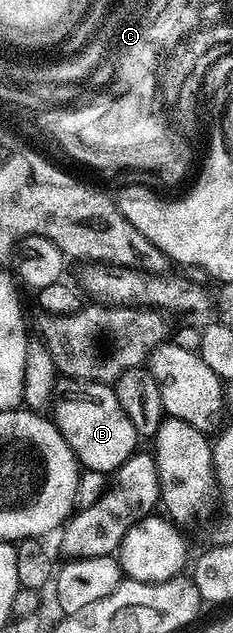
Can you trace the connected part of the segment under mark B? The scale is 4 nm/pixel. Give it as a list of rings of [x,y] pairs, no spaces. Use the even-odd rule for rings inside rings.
[[[63,376],[61,379],[55,380],[53,396],[53,425],[60,431],[60,435],[64,435],[68,447],[73,451],[74,458],[78,460],[78,464],[83,470],[113,475],[139,448],[140,438],[136,427],[132,427],[132,419],[128,419],[128,415],[124,415],[124,409],[120,407],[114,390],[109,384],[103,384],[100,381],[79,381],[76,378]]]

